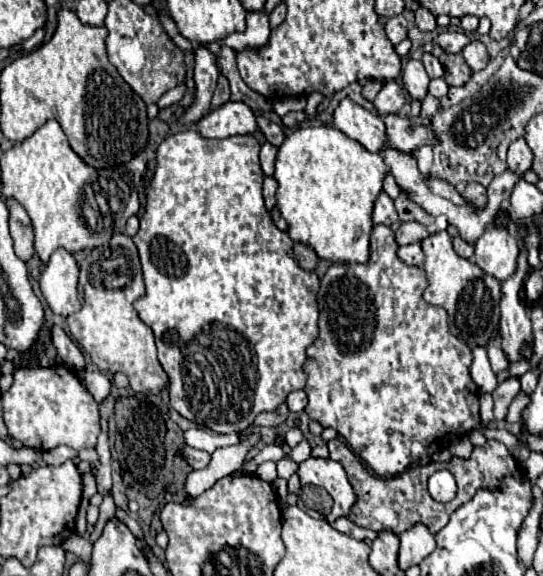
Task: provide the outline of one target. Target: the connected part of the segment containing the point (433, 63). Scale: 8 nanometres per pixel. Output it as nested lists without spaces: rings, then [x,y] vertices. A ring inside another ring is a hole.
[[[423,53],[423,65],[425,65],[425,71],[427,71],[427,75],[431,77],[431,79],[435,79],[435,77],[443,77],[443,65],[439,63],[439,59],[435,59],[431,53]]]

